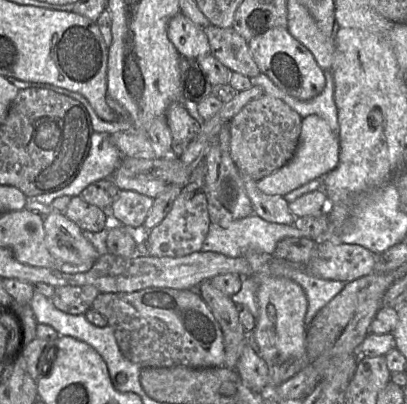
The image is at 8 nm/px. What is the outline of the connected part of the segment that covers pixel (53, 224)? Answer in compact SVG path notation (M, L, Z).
M54 210L43 219L45 243L57 263L83 264L93 262L100 254L84 237L78 225L64 213Z

